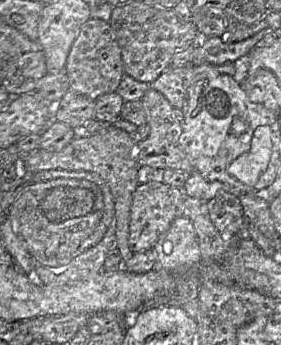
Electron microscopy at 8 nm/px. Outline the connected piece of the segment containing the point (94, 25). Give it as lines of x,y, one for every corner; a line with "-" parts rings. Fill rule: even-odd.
90,18
80,29
73,42
65,65
70,90
96,100
99,96
113,93
123,77
124,67
121,50
110,22

